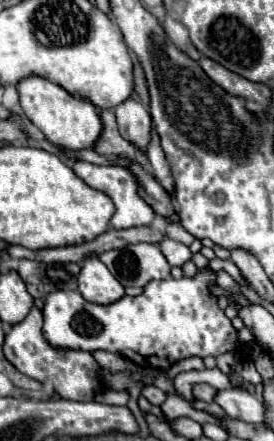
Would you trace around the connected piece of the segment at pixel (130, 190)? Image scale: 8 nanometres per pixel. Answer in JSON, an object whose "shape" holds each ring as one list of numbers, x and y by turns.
{"shape":[[75,162,73,164,73,172,91,188,101,190,103,194,107,194,113,204,115,204,115,214,111,218,111,226,115,230,123,230,123,228,133,228,133,226,149,226,155,218,155,210,141,198,139,194,139,182,135,180,135,174,129,168,121,168,121,166,95,166,89,162]]}

